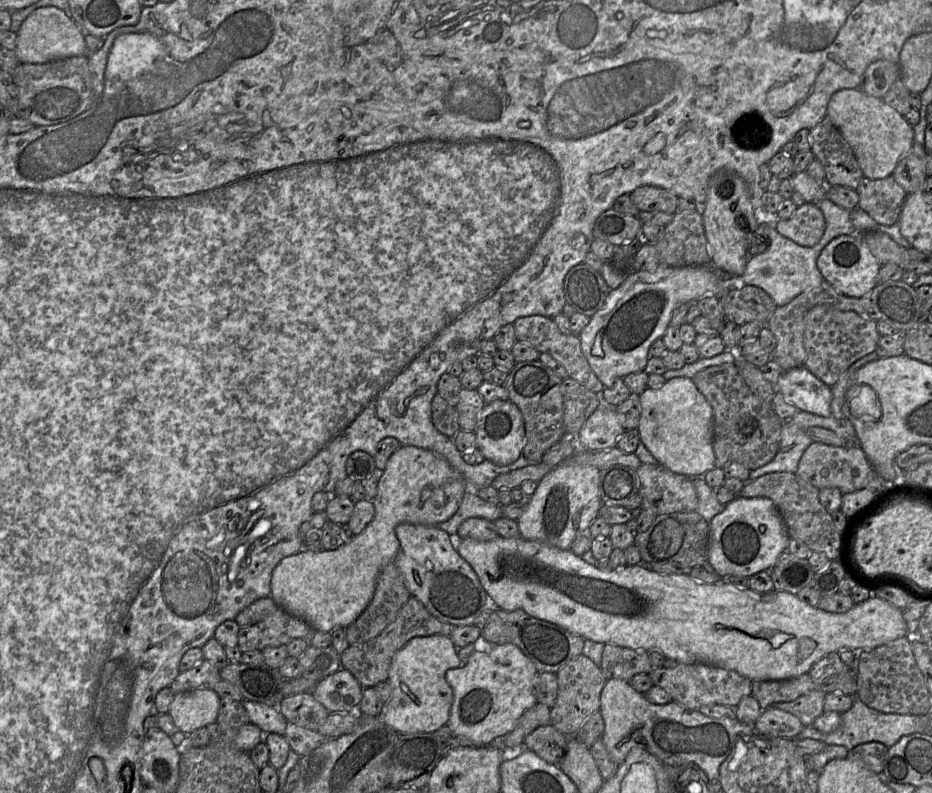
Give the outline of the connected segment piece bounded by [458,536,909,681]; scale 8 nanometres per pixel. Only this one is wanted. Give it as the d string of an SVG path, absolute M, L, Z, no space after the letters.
M499 536L490 541L462 539L458 548L458 553L471 565L481 585L490 596L491 602L500 609L506 611L523 610L535 618L556 624L572 634L579 635L595 642L631 649L644 649L648 652L656 650L662 652L667 658L676 660L678 663L705 663L726 670L735 671L751 681L787 680L795 678L808 673L818 660L831 652L839 652L841 650L870 651L909 633L909 625L903 618L902 610L875 595L871 595L868 600L855 604L854 607L846 613L838 614L825 612L818 607L810 606L801 601L797 595L789 592L772 591L769 593L758 593L749 588L739 589L723 579L714 584L697 582L686 574L659 574L648 569L644 564L635 566L626 565L624 568L616 570L602 570L588 564L571 550L562 550L541 542L526 540L522 537L504 538Z

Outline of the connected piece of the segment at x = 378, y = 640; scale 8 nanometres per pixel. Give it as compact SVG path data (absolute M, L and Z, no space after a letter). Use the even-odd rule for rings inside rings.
M411 596L399 610L395 620L391 622L376 637L355 645L350 645L339 655L341 668L347 669L360 683L363 688L374 687L378 683L386 681L392 659L397 651L406 643L417 636L444 635L450 636L453 626L439 620L432 615L417 598Z

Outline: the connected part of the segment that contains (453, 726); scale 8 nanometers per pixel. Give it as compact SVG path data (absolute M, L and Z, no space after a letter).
M496 644L490 652L475 651L467 661L458 668L446 672L446 681L454 693L448 725L455 736L469 740L476 747L489 746L499 741L516 725L518 719L536 705L535 679L538 670L534 663L514 644Z

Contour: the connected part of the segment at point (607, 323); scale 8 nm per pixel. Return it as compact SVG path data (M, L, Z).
M659 264L656 269L649 271L638 271L628 273L624 282L616 289L610 290L603 306L595 312L589 320L589 323L584 327L584 329L579 334L579 339L581 343L581 349L583 354L585 355L589 365L591 366L593 372L596 374L598 379L603 383L606 388L610 388L613 386L617 378L623 378L624 376L634 373L644 371L648 359L649 359L649 348L651 344L664 336L667 327L670 325L670 319L674 309L683 303L697 303L702 297L708 296L716 296L722 297L728 290L731 289L740 289L744 285L741 277L732 277L730 275L725 274L722 271L718 271L714 269L712 265L709 266L684 266L684 267L670 267L663 264Z

